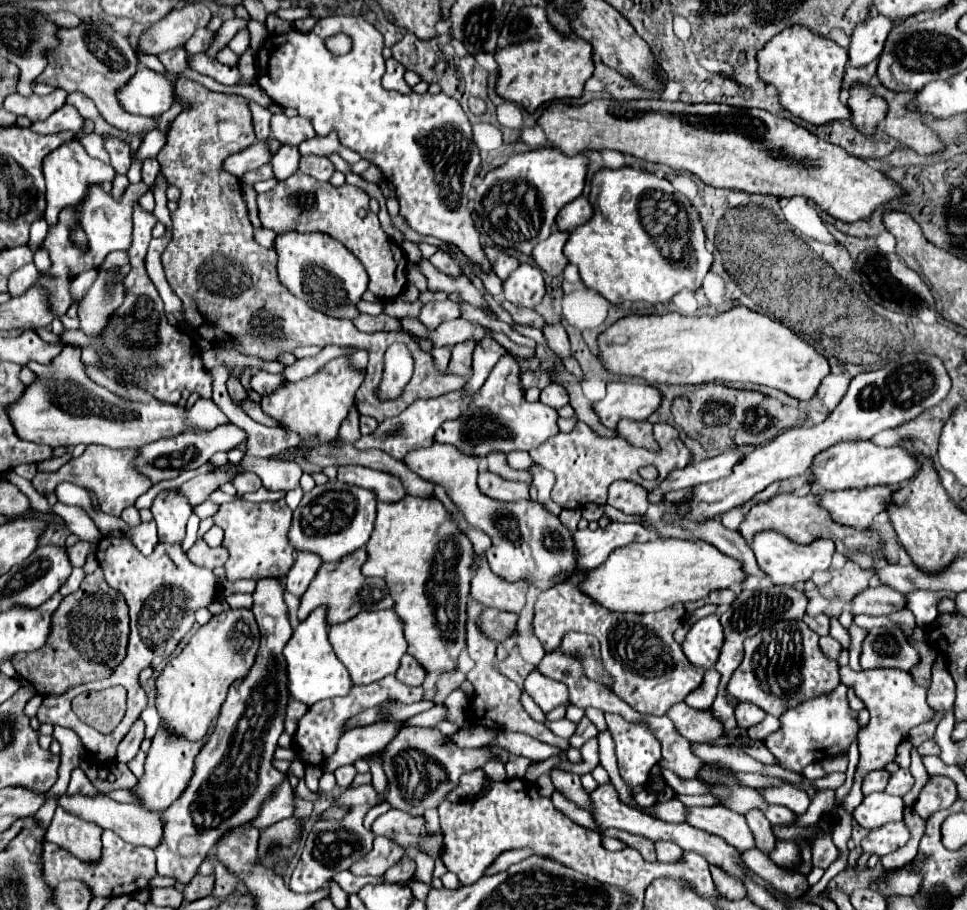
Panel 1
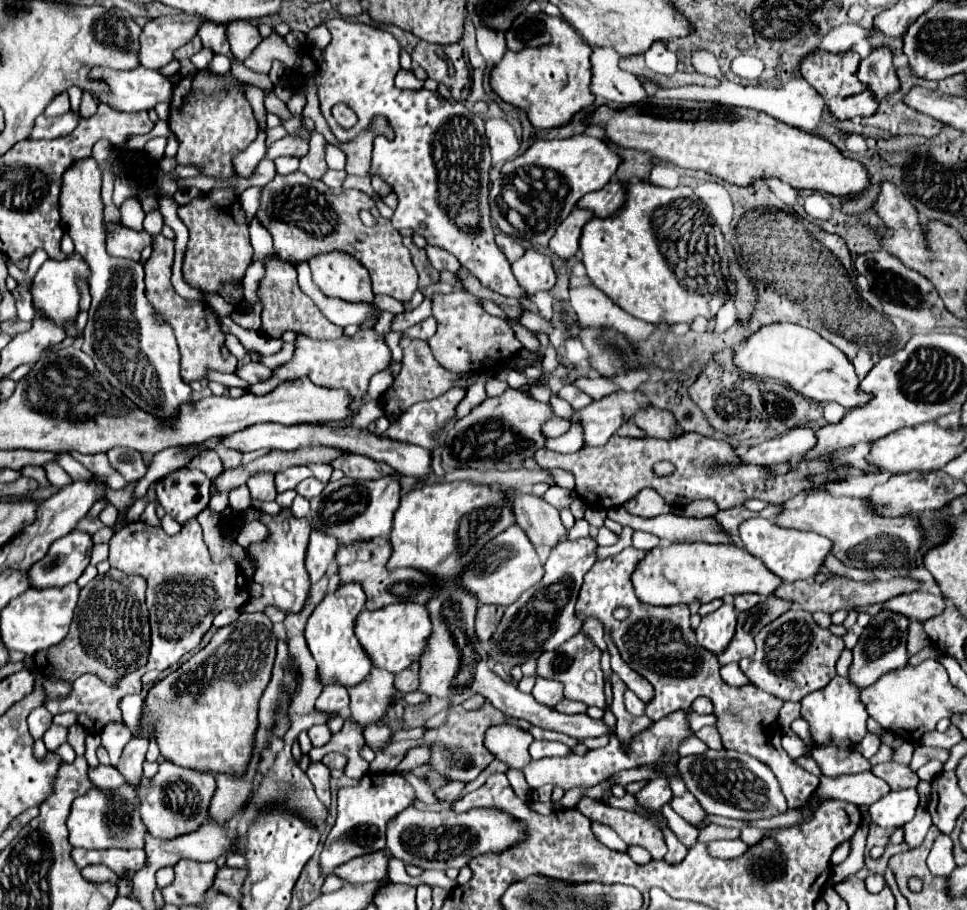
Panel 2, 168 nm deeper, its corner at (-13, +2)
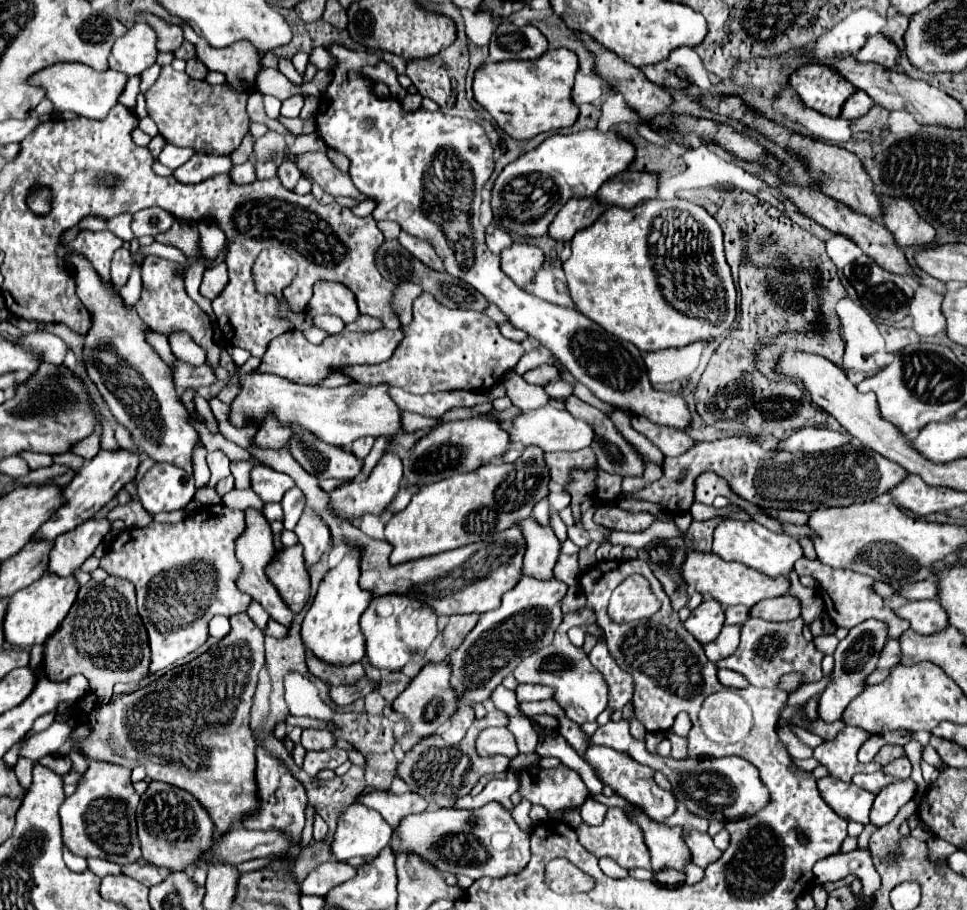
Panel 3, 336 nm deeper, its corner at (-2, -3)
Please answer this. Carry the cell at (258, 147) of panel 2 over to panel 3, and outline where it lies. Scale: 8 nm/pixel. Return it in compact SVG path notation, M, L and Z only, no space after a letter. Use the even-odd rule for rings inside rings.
M197 153L187 163L177 167L173 171L173 177L181 183L199 183L213 175L230 173L231 169L233 169L233 163L228 155Z

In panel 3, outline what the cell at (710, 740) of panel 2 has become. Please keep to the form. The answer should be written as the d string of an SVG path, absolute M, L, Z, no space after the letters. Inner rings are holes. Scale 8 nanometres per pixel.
M671 735L667 737L673 745L671 749L671 757L677 757L677 759L683 759L687 757L687 737L677 737L677 735Z

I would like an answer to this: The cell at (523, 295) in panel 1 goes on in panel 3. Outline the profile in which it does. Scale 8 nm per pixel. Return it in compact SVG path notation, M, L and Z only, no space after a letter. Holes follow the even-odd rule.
M513 243L501 253L503 273L521 289L529 285L543 265L543 251L527 243Z

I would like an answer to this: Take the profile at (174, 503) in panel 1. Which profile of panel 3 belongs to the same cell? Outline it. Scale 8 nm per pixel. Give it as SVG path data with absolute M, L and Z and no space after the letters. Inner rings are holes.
M155 463L137 483L139 501L151 515L185 509L195 491L193 475L167 463Z

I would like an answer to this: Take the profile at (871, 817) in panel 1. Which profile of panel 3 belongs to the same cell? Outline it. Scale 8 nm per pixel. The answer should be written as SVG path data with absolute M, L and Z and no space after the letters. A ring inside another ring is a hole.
M911 779L895 781L895 783L887 785L885 789L881 789L879 795L875 797L875 803L873 803L873 809L869 815L871 825L883 827L889 821L893 821L897 811L913 797L913 793L915 793L915 783Z

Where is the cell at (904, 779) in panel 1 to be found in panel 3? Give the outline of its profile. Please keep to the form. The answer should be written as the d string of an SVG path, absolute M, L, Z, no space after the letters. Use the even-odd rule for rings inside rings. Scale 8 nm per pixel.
M877 771L877 773L857 773L853 777L853 783L859 785L861 789L867 789L871 793L879 793L883 787L891 785L893 781L897 781L895 777L883 773L883 771Z

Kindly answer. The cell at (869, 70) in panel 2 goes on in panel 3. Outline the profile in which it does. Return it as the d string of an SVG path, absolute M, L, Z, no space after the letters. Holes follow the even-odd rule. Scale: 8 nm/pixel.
M875 35L875 37L869 37L867 43L859 49L859 53L855 55L855 61L879 63L885 69L893 69L895 57L897 57L897 47L889 39L885 39L883 35Z

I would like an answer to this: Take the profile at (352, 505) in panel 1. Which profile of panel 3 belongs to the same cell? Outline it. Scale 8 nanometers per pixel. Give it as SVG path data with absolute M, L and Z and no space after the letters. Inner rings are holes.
M385 453L381 457L381 461L373 467L371 475L363 481L351 481L351 483L343 483L337 489L333 489L329 493L329 503L327 509L331 511L333 517L343 519L343 521L355 521L361 519L363 515L375 515L381 517L383 511L389 507L389 503L395 499L397 491L399 491L399 481L403 477L403 467L401 467L401 459L395 453Z

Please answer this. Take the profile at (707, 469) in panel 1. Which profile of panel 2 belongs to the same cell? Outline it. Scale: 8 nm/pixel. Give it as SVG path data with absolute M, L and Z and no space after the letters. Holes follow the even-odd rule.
M802 426L750 448L748 452L742 454L742 460L746 464L776 466L786 460L802 458L810 448L814 448L814 444L816 444L816 432L808 426Z

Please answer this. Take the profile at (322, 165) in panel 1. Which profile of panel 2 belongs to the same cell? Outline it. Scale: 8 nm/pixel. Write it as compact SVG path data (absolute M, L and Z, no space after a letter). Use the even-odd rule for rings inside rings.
M303 118L302 123L310 131L310 152L300 160L300 172L304 172L310 178L320 178L328 166L324 162L324 136L315 130L314 122L310 118Z

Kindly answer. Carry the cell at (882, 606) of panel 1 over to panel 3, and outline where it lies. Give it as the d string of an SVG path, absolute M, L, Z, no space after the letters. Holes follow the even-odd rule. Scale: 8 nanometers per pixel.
M937 599L909 601L903 607L895 609L895 615L907 619L911 623L911 629L923 635L937 633L939 629L943 629L943 625L947 625L947 613Z

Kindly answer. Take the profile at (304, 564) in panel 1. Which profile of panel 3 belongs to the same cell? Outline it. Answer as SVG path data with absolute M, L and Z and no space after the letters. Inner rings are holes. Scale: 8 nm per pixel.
M303 513L295 527L295 535L299 537L299 543L303 545L303 557L307 567L315 565L321 559L321 555L331 549L329 527L317 515Z

